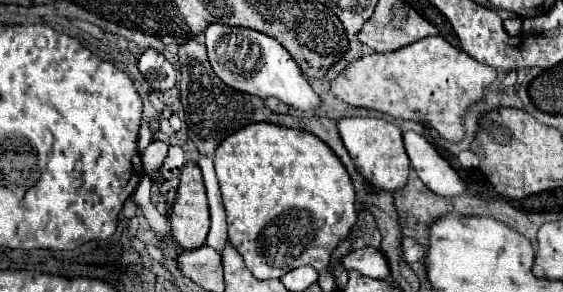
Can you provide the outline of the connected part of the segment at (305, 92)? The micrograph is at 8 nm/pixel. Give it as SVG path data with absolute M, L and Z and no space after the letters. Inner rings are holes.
M211 24L205 30L205 48L207 48L207 56L215 74L227 86L245 94L255 94L259 98L275 96L281 102L299 110L309 110L309 108L319 106L319 96L311 90L311 86L303 78L295 60L275 38L251 28ZM255 56L259 60L259 66L255 66L257 64Z

